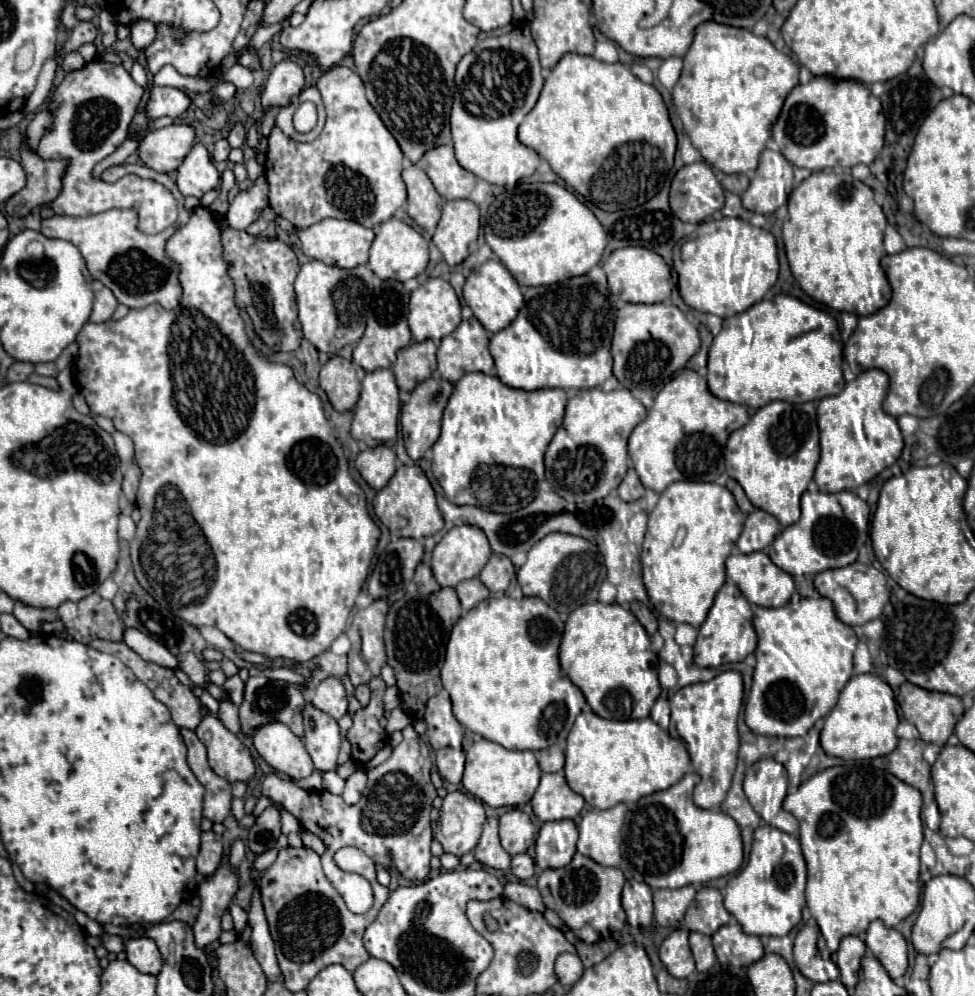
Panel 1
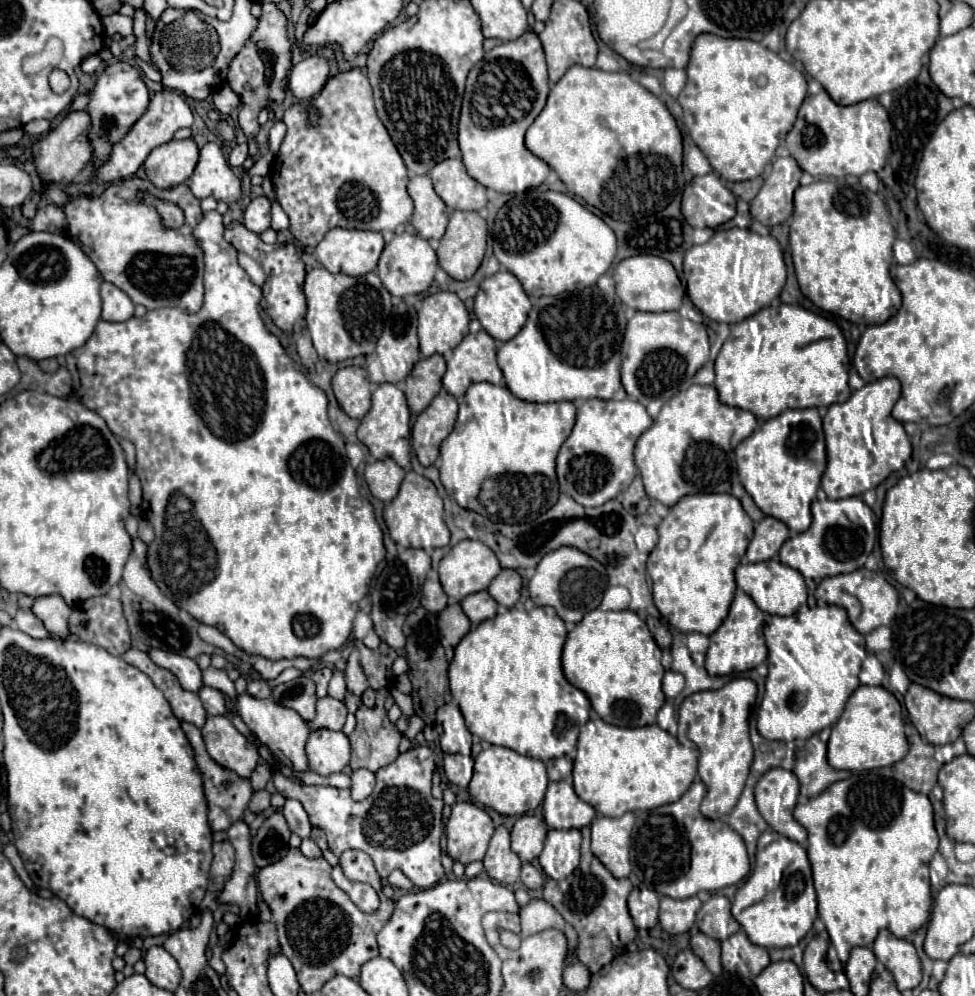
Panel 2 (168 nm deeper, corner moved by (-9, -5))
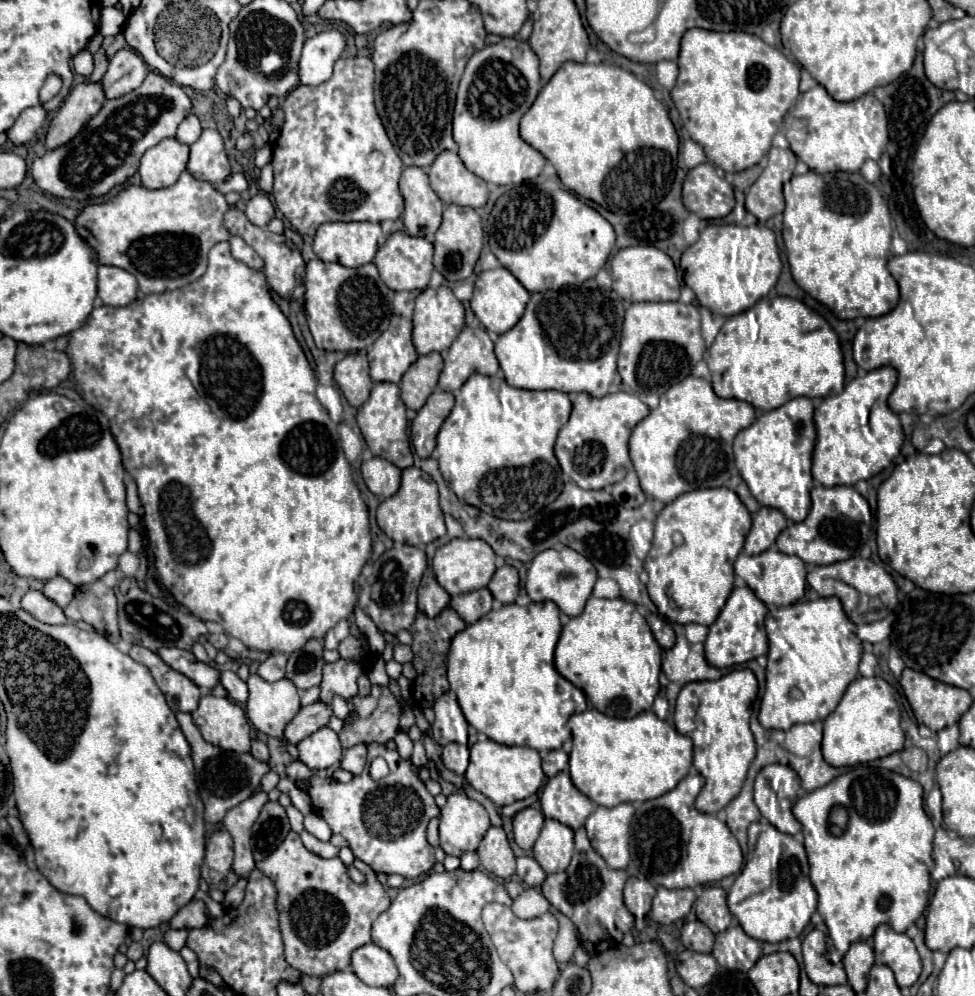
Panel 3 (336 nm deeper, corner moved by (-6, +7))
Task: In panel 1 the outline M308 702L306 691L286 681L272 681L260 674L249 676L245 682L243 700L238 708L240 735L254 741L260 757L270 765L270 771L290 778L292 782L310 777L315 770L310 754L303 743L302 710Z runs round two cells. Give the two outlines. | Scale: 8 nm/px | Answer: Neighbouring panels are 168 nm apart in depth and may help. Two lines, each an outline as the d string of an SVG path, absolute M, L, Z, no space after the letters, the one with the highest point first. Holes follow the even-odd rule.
M260 674L249 676L245 682L243 700L238 708L240 735L252 738L256 729L272 722L284 723L300 740L304 738L302 710L308 702L306 691L286 681L272 681Z
M272 722L269 725L259 727L251 741L254 741L254 747L260 753L260 757L272 767L269 768L270 771L281 774L284 778L290 778L292 782L310 777L315 770L314 763L310 758L310 754L306 751L303 740L294 735L284 723Z

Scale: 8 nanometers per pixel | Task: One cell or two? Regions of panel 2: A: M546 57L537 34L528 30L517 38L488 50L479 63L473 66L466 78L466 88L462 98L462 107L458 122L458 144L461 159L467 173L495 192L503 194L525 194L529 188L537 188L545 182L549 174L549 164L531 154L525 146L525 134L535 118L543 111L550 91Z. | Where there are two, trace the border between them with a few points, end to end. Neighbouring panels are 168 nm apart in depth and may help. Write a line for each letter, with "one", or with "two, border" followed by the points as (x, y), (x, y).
A: one

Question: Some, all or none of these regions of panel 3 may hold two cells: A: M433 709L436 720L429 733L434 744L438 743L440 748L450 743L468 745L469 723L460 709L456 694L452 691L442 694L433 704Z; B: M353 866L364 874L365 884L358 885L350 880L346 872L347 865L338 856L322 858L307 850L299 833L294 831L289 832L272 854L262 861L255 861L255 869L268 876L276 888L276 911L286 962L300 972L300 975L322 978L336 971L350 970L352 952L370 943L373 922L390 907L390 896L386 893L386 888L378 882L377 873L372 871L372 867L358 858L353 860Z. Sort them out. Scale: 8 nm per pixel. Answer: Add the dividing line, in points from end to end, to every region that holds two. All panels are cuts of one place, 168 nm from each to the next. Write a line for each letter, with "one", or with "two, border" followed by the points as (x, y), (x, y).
A: one
B: one

